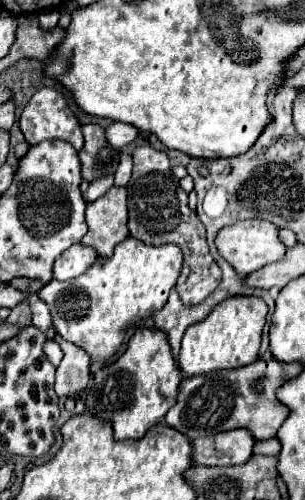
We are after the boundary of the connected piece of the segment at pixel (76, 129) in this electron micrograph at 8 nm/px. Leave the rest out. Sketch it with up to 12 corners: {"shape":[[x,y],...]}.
{"shape":[[53,88],[33,94],[19,118],[25,140],[83,148],[81,124]]}

